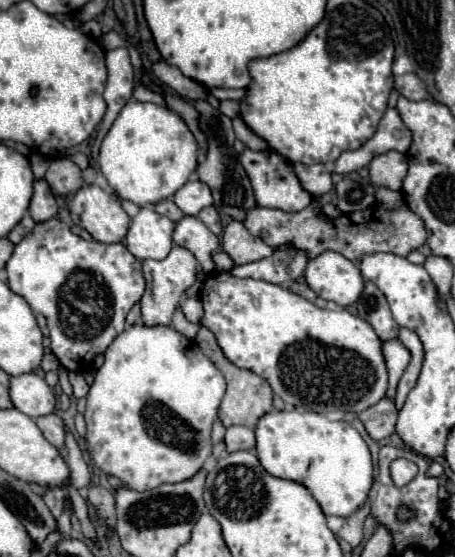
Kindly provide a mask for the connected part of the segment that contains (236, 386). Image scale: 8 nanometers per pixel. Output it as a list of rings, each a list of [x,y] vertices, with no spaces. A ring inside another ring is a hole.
[[[200,326],[198,334],[196,334],[196,344],[202,348],[202,352],[216,364],[216,368],[222,372],[222,376],[226,378],[226,384],[228,384],[228,390],[226,390],[226,396],[220,404],[220,410],[218,410],[218,420],[222,422],[224,428],[228,426],[234,426],[234,424],[240,424],[240,426],[248,426],[248,428],[254,428],[258,418],[266,412],[272,410],[272,388],[266,380],[262,380],[262,376],[250,372],[250,370],[244,370],[244,368],[238,368],[234,366],[226,356],[224,352],[220,350],[214,334]]]

